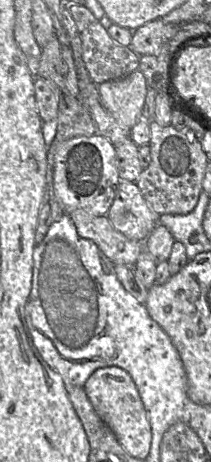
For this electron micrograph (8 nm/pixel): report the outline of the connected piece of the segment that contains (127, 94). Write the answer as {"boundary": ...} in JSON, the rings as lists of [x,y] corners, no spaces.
{"boundary":[[[139,70],[122,79],[103,82],[98,90],[104,107],[120,124],[131,129],[141,119],[147,83]]]}

